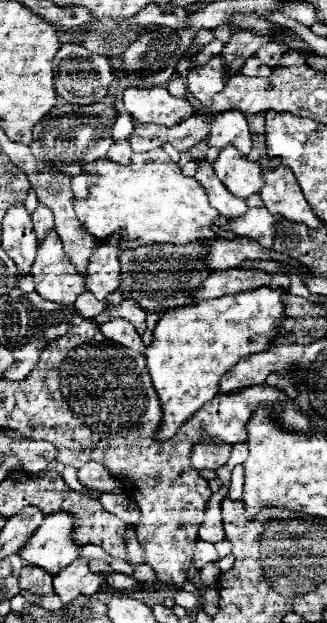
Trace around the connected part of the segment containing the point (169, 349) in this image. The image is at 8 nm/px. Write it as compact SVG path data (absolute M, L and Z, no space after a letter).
M264 286L256 288L256 292L240 292L240 296L222 296L216 300L198 302L194 306L166 310L160 316L154 328L154 342L146 348L146 368L152 376L152 384L164 410L162 426L156 434L158 440L170 440L192 414L196 414L206 402L210 402L220 392L220 378L228 370L232 370L232 366L236 366L246 356L268 350L276 342L282 330L282 322L286 320L282 296L282 290L272 290Z

